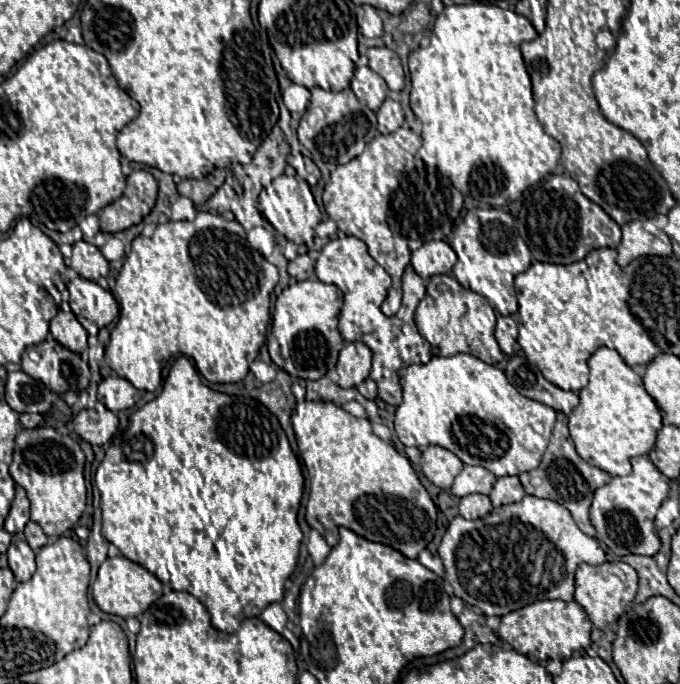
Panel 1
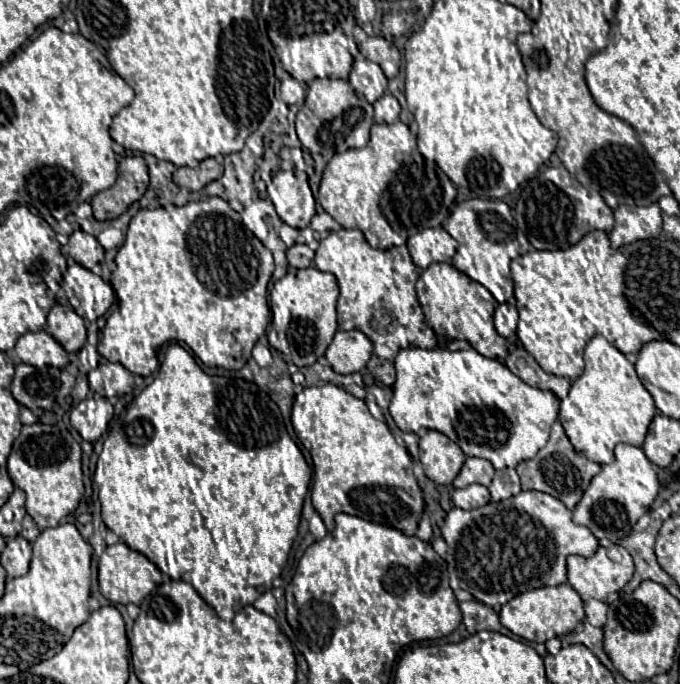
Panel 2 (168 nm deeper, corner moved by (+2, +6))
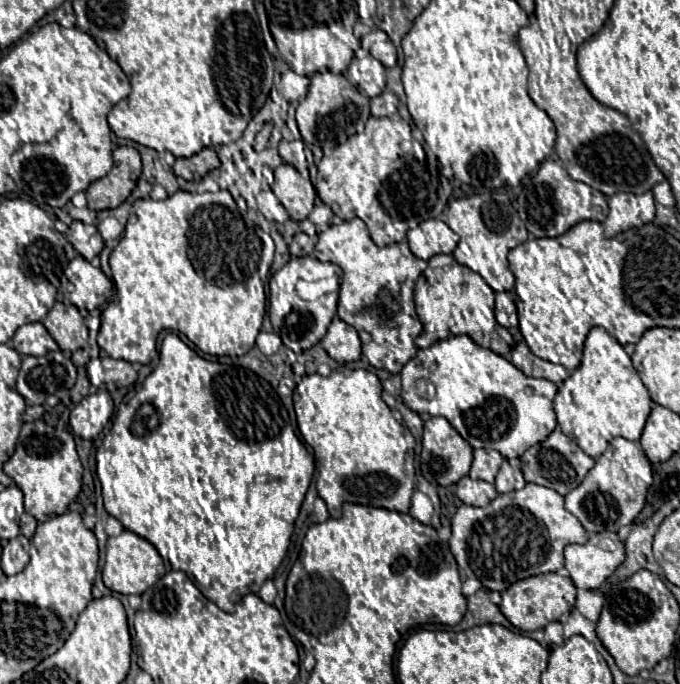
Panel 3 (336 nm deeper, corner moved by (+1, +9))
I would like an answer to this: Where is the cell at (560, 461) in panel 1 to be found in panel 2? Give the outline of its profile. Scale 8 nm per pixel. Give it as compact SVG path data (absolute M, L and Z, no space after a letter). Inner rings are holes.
M556 420L552 424L552 432L550 432L550 440L548 444L530 460L524 460L516 466L520 480L522 480L522 490L540 490L546 492L558 500L564 502L564 506L568 510L572 510L576 506L576 502L582 498L584 490L588 488L590 480L600 472L600 464L588 460L584 454L576 452L568 440L568 436L564 434L560 422Z

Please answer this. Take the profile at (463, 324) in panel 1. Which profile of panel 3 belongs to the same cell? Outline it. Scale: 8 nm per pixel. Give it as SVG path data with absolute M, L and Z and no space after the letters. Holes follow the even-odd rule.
M435 255L427 261L427 269L415 285L415 305L425 327L425 333L415 340L416 348L425 349L436 341L455 335L469 335L477 345L491 349L501 357L509 357L513 337L495 321L495 291L481 275L459 265L453 255Z

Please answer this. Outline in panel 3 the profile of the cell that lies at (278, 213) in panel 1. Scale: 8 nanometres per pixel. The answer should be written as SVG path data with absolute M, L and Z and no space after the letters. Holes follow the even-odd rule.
M285 163L277 167L271 189L293 221L303 221L309 217L317 194L310 179L301 177L295 167Z

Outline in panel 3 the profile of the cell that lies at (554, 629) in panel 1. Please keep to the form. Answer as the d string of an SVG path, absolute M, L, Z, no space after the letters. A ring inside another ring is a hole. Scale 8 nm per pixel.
M547 573L547 575L537 575L529 579L521 579L513 583L505 593L501 601L501 613L507 617L507 621L521 629L521 631L537 631L549 625L551 621L559 621L563 613L571 611L575 605L575 585L569 577L557 575L557 573Z

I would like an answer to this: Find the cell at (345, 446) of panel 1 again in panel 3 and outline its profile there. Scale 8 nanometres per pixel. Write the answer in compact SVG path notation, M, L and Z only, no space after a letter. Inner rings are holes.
M355 369L347 373L333 371L329 377L305 375L295 387L293 401L297 413L297 427L313 447L316 466L316 487L325 501L329 515L337 519L343 503L357 503L369 507L383 507L397 513L409 513L411 495L415 491L415 439L407 427L395 421L391 409L381 399L381 383L375 373Z

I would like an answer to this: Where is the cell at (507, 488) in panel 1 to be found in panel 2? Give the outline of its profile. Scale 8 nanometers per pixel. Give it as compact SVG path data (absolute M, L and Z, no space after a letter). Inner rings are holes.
M504 468L504 470L496 470L496 476L492 480L492 484L488 486L492 500L500 502L506 500L510 496L516 496L520 492L520 480L514 468Z

